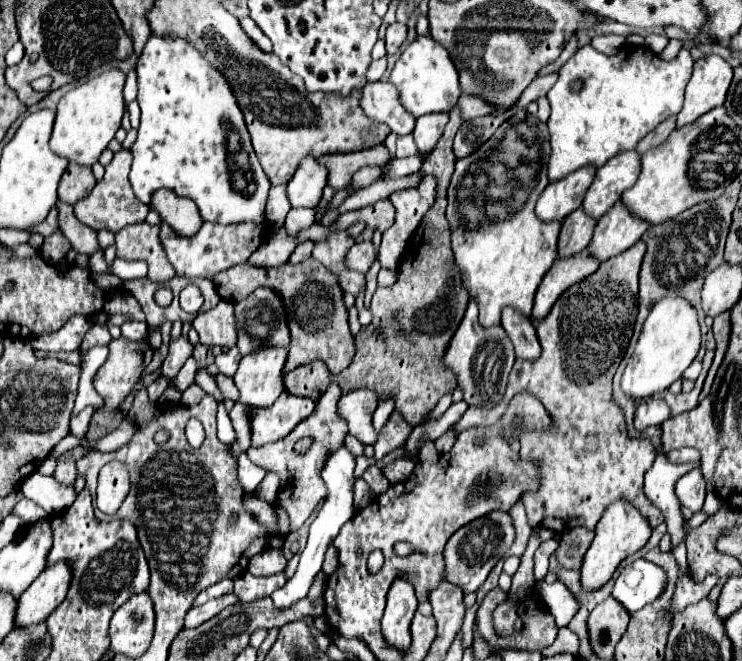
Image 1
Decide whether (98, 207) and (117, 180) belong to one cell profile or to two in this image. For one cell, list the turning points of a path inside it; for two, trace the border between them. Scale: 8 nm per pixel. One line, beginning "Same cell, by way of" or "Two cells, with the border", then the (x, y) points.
Same cell, by way of (97, 193)

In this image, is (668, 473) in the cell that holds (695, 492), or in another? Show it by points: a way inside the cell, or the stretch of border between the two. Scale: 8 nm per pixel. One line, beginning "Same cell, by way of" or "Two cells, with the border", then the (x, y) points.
Two cells, with the border (682, 507), (677, 494), (675, 494), (675, 484), (677, 484), (677, 480), (683, 474), (687, 474), (691, 468), (694, 468), (695, 464)

